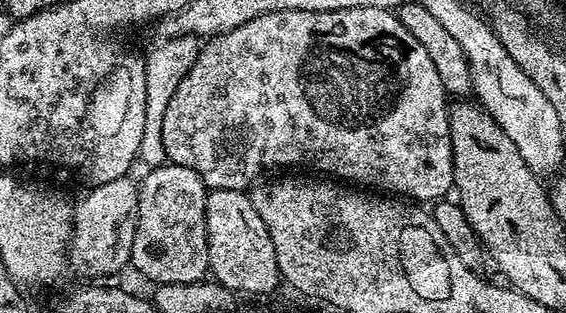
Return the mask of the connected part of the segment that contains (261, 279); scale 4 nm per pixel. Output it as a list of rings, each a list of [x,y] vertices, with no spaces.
[[[215,189],[205,198],[205,230],[209,244],[209,273],[212,280],[217,281],[224,289],[234,294],[269,293],[282,280],[281,272],[275,259],[275,246],[271,243],[271,235],[267,235],[267,226],[259,219],[259,211],[255,211],[253,198],[248,192],[239,189]]]

